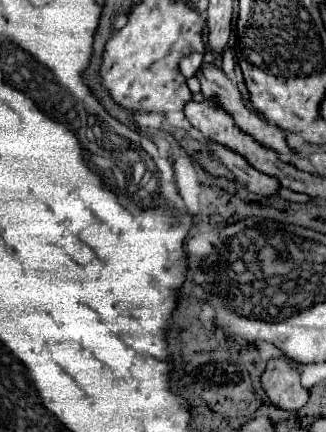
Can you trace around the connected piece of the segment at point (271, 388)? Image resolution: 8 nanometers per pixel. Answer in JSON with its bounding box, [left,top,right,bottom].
[260,357,308,411]

